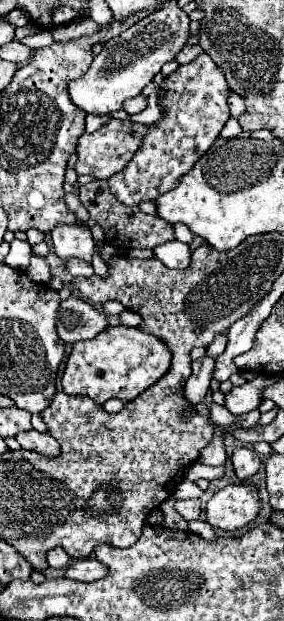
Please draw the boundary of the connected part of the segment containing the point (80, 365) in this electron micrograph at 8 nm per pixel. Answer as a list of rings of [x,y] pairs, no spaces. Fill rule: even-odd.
[[[125,325],[109,327],[95,339],[73,345],[61,385],[65,393],[85,395],[99,405],[115,397],[123,401],[133,401],[137,395],[157,383],[167,373],[169,365],[171,351],[155,335]]]

